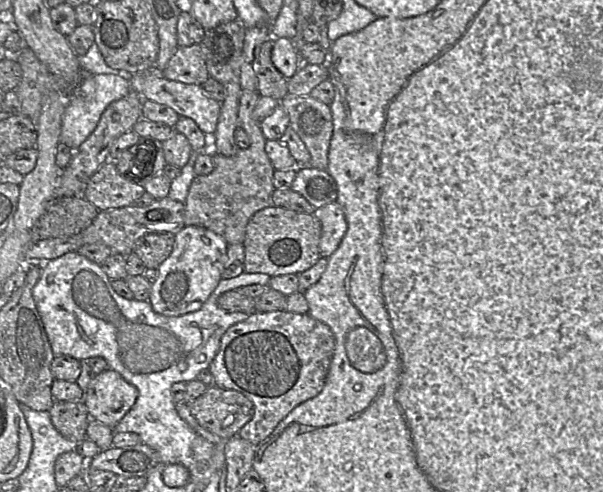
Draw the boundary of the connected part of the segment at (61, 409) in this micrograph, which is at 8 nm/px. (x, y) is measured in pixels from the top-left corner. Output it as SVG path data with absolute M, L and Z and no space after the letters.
M56 401L48 412L52 424L63 437L74 442L87 438L91 417L83 401Z

